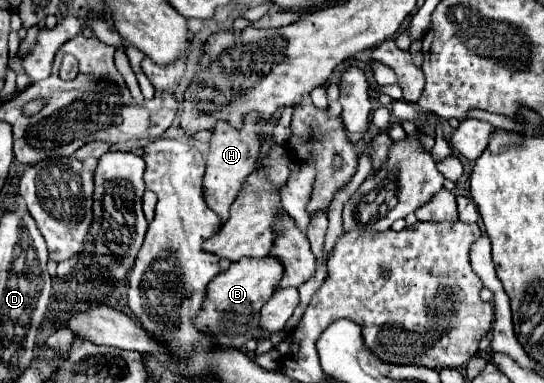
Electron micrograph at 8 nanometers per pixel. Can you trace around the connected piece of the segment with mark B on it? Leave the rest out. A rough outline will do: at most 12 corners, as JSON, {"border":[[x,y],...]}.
{"border":[[241,258],[209,282],[195,328],[221,348],[253,338],[283,266]]}

